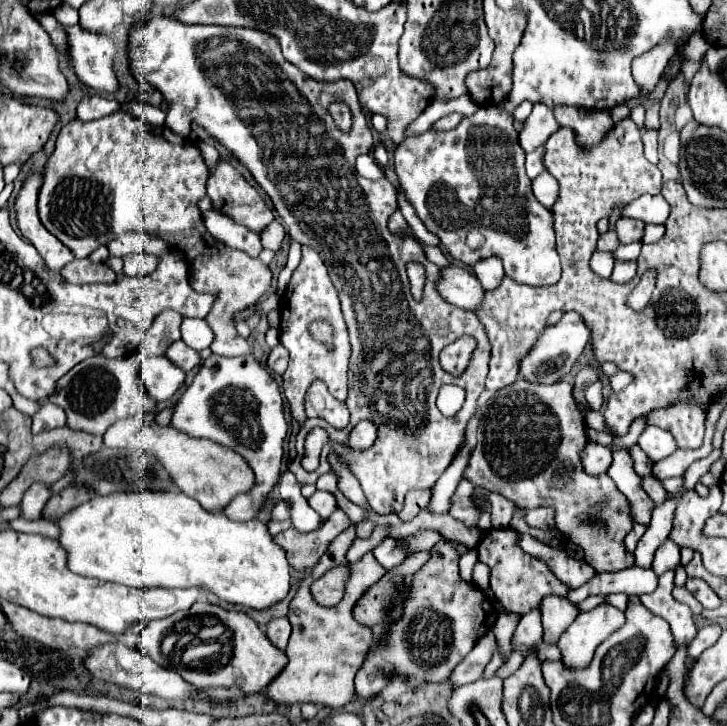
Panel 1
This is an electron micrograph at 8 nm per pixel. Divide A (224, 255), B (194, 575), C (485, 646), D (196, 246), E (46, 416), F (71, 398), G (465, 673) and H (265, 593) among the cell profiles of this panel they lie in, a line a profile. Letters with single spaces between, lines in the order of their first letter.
A D
B H
C G
E
F

